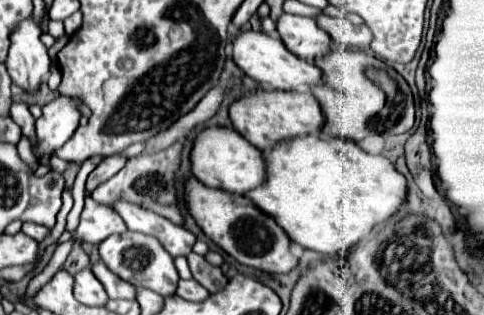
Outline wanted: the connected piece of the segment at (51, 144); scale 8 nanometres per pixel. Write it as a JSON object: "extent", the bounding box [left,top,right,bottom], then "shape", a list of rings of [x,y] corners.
{"extent":[36,96,80,158],"shape":[[[56,96],[42,108],[42,116],[36,120],[36,136],[40,158],[54,154],[78,128],[80,122],[80,98]]]}

